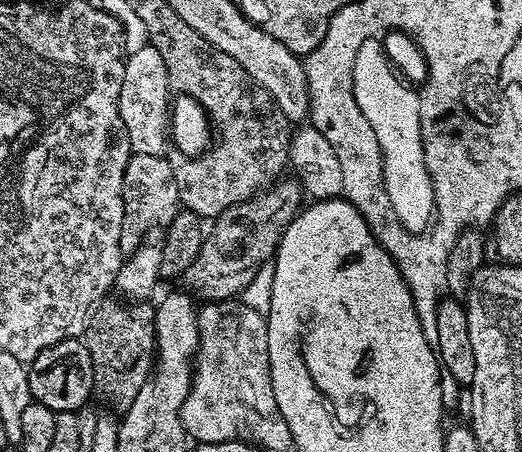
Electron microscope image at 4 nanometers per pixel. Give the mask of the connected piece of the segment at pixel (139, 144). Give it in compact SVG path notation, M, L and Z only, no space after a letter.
M145 45L142 49L131 52L124 59L122 89L118 93L118 109L133 152L161 156L165 154L164 146L168 147L170 143L168 91L170 92L168 70L158 49Z

